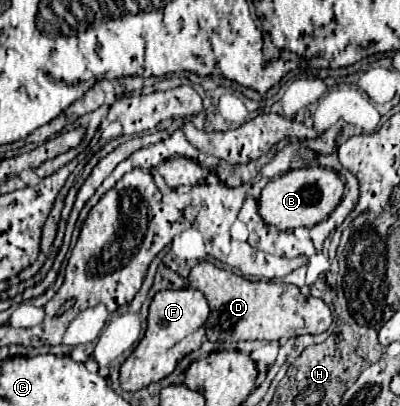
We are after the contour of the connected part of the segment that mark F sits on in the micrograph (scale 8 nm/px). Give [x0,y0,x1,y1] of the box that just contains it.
[121,288,209,390]

